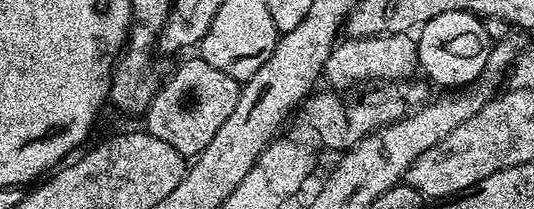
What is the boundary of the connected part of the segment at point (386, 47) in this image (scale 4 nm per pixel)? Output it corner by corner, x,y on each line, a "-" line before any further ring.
410,33
405,34
378,34
368,38
348,37
347,42
340,41
333,48
329,60
323,65
322,77
327,78
326,85
336,92
347,92
354,82
367,82
363,84
386,84
389,82
398,82
412,77
414,70
420,69
419,65
419,47
416,39

